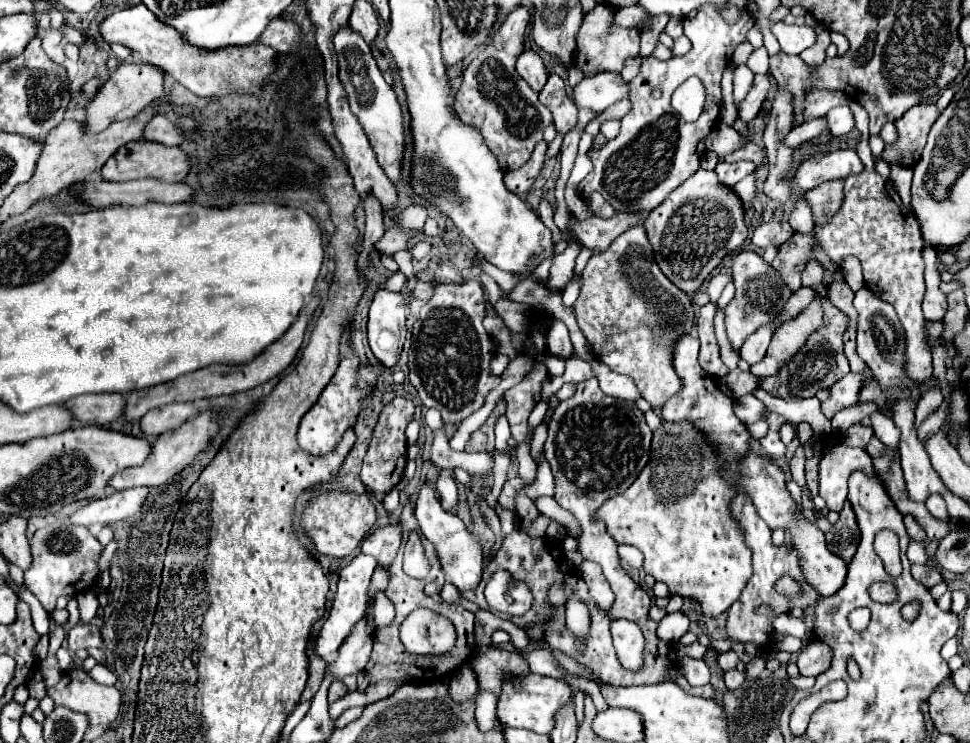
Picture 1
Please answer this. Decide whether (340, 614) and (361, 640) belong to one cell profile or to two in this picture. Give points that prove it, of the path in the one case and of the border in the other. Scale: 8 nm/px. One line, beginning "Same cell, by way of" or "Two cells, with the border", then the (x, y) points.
Two cells, with the border (327, 663), (333, 662), (336, 659), (339, 647), (343, 644), (343, 641), (347, 640), (347, 637), (351, 634), (351, 629), (360, 620), (369, 617)

